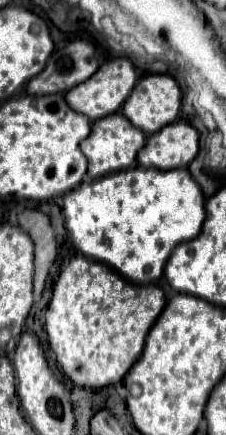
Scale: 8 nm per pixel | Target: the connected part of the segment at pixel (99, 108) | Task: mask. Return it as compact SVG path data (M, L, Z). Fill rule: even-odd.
M118 57L118 59L106 61L88 81L84 81L84 83L76 85L74 89L70 89L66 93L66 101L74 111L86 115L90 121L96 121L96 119L102 119L106 115L112 115L112 113L120 111L120 107L128 99L130 91L134 89L136 81L138 81L138 75L136 75L136 69L130 63L130 59Z

